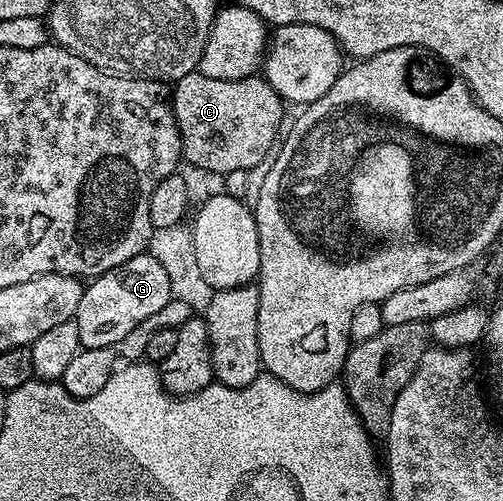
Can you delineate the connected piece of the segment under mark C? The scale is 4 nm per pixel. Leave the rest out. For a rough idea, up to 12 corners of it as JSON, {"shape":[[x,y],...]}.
{"shape":[[265,77],[173,84],[182,159],[261,168],[283,130]]}

